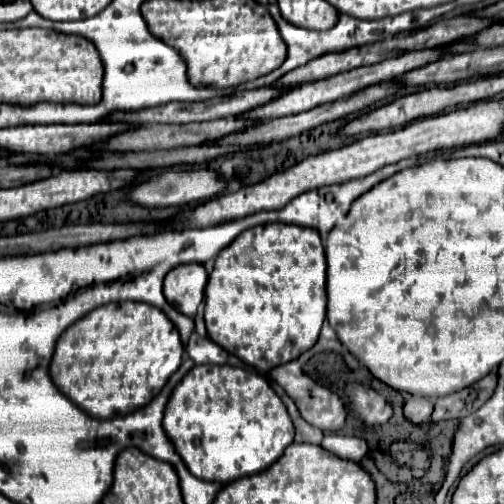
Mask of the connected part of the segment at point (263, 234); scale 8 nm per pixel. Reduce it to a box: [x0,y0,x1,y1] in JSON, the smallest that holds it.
[204,223,326,373]

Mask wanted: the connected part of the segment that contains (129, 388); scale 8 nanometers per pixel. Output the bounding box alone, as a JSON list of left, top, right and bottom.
[50,303,184,419]

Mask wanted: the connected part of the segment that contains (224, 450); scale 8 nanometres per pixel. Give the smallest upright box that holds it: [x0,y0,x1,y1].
[162,365,294,483]

